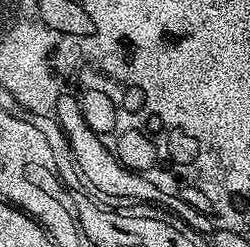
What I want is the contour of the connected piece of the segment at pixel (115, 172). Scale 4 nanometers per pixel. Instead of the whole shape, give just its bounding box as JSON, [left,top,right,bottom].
[51,93,204,219]

